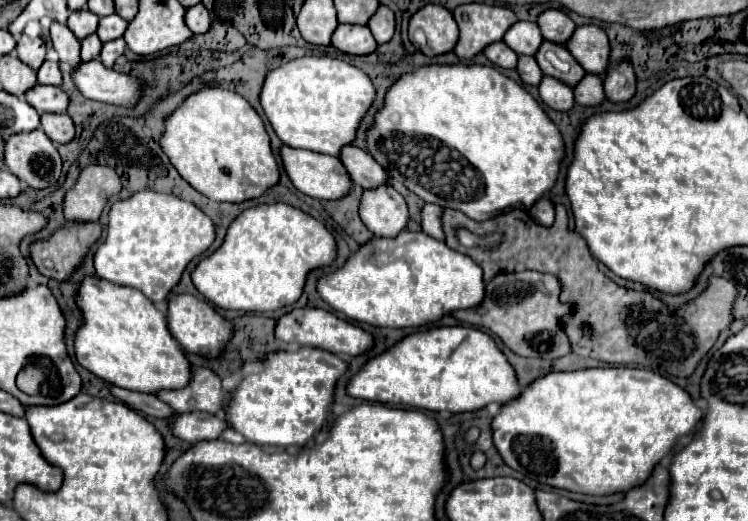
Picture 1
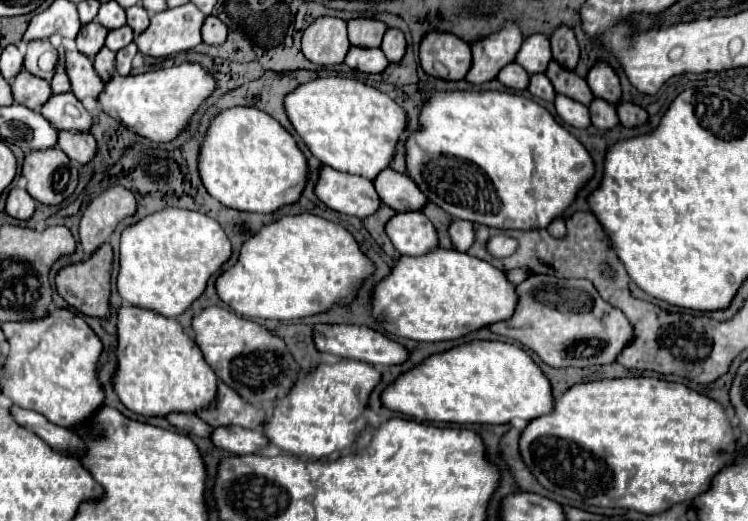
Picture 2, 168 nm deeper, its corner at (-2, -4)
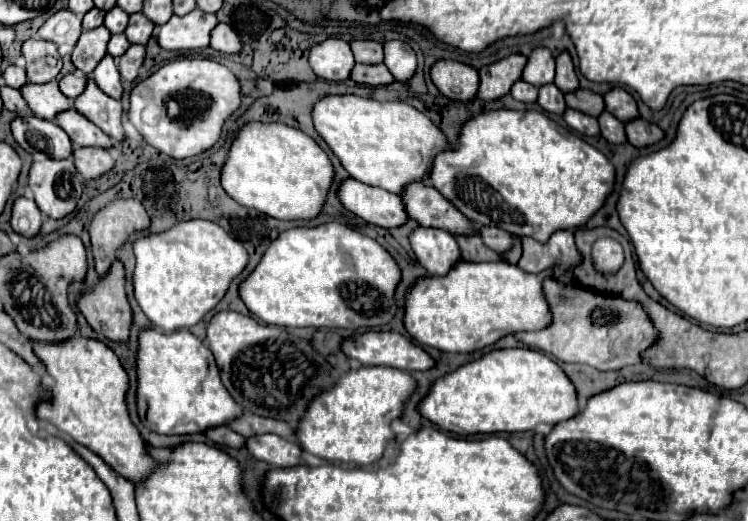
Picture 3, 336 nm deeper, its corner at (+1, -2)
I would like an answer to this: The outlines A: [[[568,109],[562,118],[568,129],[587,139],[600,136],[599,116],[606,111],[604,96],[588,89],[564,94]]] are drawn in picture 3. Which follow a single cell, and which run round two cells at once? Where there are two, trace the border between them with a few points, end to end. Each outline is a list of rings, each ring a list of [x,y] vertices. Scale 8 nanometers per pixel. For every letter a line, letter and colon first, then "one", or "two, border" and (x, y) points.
A: two, border (568, 108), (570, 107), (597, 118)

